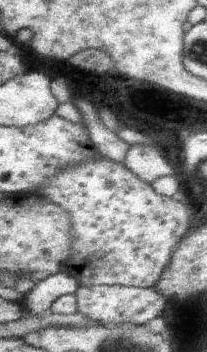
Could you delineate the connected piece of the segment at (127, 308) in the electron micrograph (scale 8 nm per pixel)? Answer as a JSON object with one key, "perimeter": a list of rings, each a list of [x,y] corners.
{"perimeter":[[[80,286],[74,293],[77,311],[92,322],[105,325],[136,324],[148,325],[156,316],[164,313],[166,297],[154,288],[137,288],[136,286]]]}

